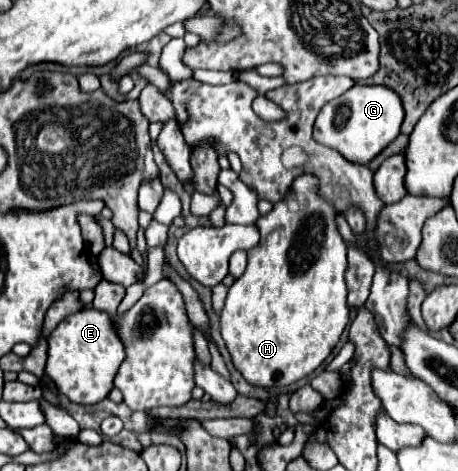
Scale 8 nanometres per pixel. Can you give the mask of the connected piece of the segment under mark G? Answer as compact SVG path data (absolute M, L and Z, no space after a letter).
M353 86L343 96L325 104L317 116L313 138L337 150L349 162L369 164L387 144L399 136L403 122L403 106L399 96L383 86Z

